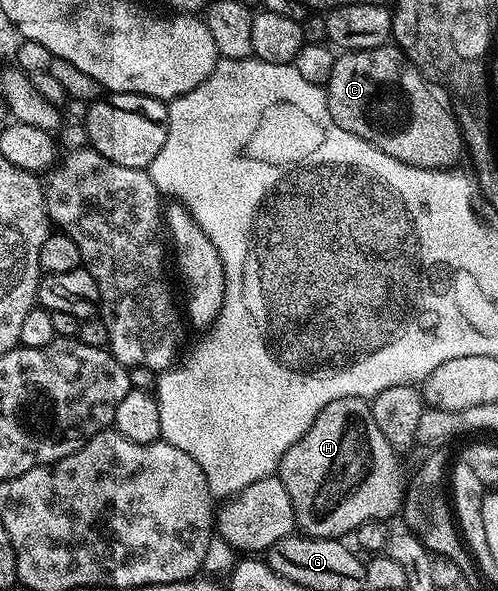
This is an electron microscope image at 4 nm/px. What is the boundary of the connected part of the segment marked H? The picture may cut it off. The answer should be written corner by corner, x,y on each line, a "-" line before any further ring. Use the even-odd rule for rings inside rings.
346,397
333,399
329,407
325,407
313,419
309,431
285,451
279,460
277,476
289,491
289,499
293,503
296,526
308,537
333,537
343,539
354,534
357,527
366,521
386,522
403,508
405,492
405,473
399,470
397,450
391,446
389,439
377,431
377,422
371,414
370,404
362,397

